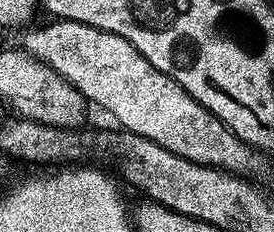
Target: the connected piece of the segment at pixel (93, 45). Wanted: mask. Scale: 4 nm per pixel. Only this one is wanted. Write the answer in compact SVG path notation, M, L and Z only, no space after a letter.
M51 20L48 23L41 30L30 31L32 34L25 43L27 53L49 63L63 78L74 83L90 103L96 102L101 109L108 110L122 129L145 136L145 140L153 140L153 144L161 144L161 148L185 160L214 166L216 170L230 172L239 164L245 164L245 160L239 158L247 154L243 152L242 139L213 116L213 112L193 100L177 80L133 55L119 36L80 22Z

